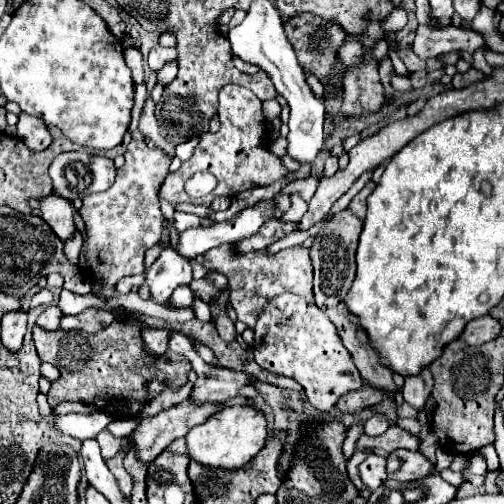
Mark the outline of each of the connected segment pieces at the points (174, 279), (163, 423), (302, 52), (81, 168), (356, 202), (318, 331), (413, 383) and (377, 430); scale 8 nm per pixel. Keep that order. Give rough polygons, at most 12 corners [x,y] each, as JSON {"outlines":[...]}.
{"outlines":[[[165,248],[141,276],[122,278],[116,286],[127,294],[147,284],[151,300],[167,304],[177,286],[193,280],[189,260]],[[185,400],[141,420],[129,438],[149,464],[175,438],[203,424],[215,404]],[[303,14],[285,22],[299,64],[335,74],[339,24]],[[63,152],[49,166],[59,196],[83,200],[113,184],[113,160]],[[369,180],[365,188],[351,200],[349,208],[363,220],[367,196],[375,190]],[[295,294],[269,300],[255,362],[299,382],[323,414],[363,386],[331,320]],[[429,368],[419,376],[405,376],[403,398],[423,410],[431,388]],[[381,414],[371,416],[363,424],[363,434],[377,436],[387,430]]]}

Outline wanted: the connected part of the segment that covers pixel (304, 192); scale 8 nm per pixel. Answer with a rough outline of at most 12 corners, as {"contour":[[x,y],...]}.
{"contour":[[313,176],[287,184],[282,194],[299,194],[306,202],[319,180]]}

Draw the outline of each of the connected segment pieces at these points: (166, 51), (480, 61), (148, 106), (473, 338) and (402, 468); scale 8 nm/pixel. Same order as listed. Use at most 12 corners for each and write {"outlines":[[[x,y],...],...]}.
{"outlines":[[[155,46],[147,56],[151,72],[177,58],[175,48]],[[479,48],[473,54],[473,66],[485,74],[491,74],[491,66],[485,60],[485,50]],[[149,96],[141,112],[139,130],[159,150],[175,156],[175,146],[159,132],[155,106]],[[491,316],[473,320],[463,330],[469,346],[495,340],[501,334],[501,322]],[[411,450],[387,456],[387,476],[393,480],[419,480],[433,466]]]}

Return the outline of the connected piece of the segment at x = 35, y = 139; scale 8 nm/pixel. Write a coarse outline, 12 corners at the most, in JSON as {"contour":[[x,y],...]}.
{"contour":[[19,114],[17,138],[29,150],[51,144],[45,122]]}

